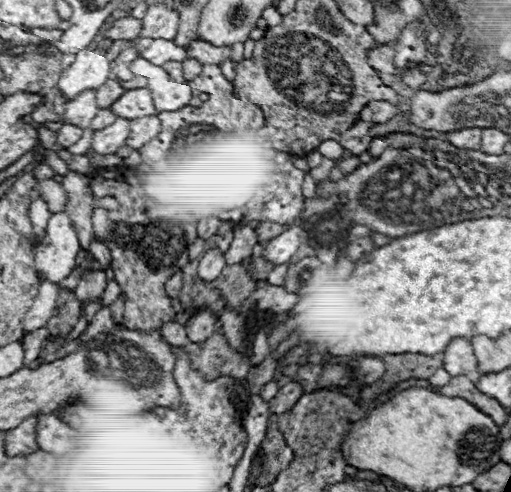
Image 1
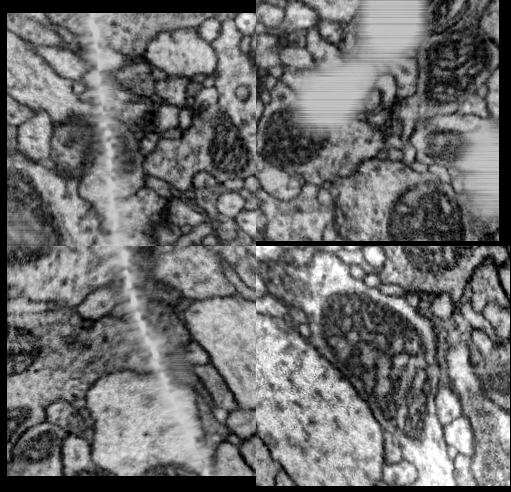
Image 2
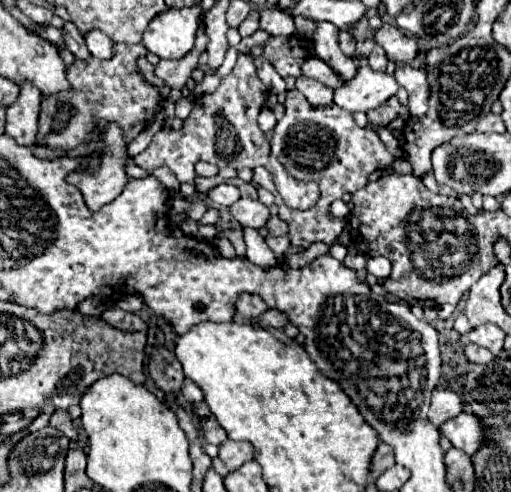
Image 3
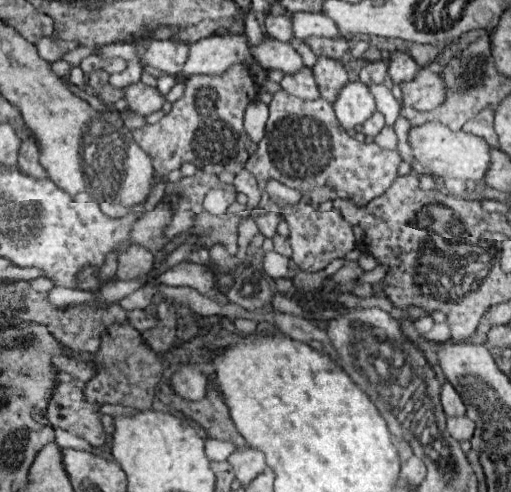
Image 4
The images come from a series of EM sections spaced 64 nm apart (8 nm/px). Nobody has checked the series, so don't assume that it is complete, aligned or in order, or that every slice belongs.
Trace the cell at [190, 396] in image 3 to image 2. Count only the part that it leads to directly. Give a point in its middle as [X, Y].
[194, 354]

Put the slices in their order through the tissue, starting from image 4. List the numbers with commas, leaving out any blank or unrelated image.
4, 1, 2, 3

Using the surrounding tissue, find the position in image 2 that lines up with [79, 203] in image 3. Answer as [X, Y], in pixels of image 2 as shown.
[93, 222]

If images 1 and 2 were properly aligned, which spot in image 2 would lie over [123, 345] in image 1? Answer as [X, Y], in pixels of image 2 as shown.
[133, 149]

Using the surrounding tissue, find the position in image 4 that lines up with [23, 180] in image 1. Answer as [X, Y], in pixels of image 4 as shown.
[213, 0]

